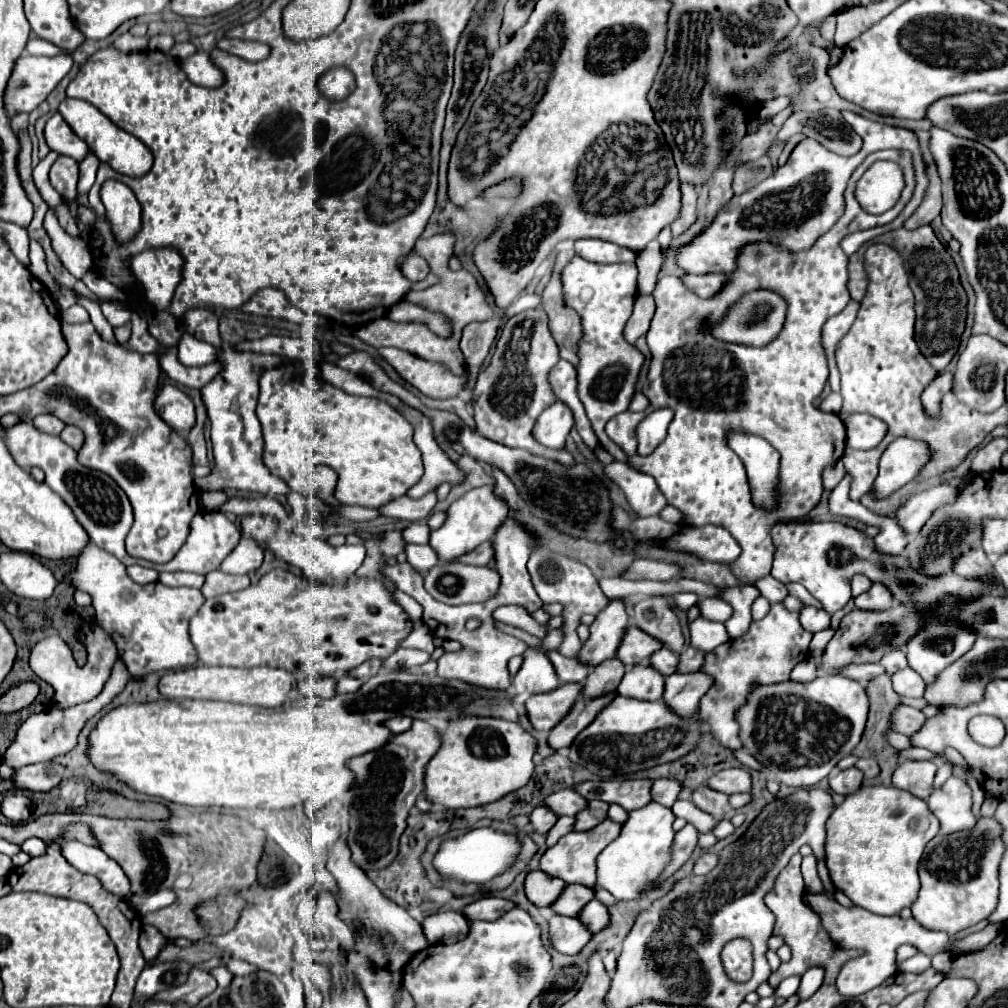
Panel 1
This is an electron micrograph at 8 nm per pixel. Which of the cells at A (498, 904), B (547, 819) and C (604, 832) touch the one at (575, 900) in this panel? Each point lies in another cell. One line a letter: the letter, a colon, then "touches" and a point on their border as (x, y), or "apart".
A: apart
B: apart
C: touches (580, 884)

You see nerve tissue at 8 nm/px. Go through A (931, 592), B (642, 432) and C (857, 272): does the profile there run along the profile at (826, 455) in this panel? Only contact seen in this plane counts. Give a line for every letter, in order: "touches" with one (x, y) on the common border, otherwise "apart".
A: touches (772, 539)
B: touches (665, 436)
C: touches (848, 278)

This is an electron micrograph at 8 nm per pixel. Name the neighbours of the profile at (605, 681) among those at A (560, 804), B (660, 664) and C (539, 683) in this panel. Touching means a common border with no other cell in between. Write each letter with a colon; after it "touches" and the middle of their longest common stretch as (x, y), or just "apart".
A: apart
B: apart
C: apart

